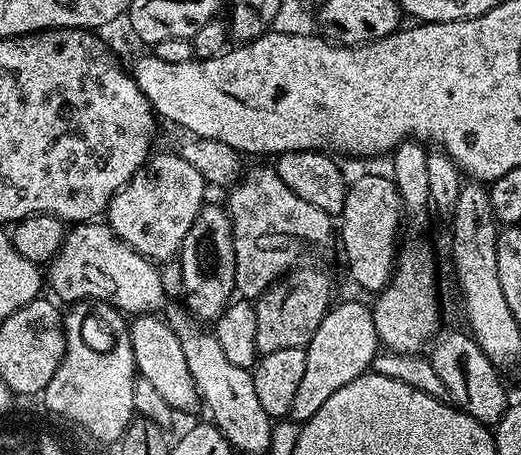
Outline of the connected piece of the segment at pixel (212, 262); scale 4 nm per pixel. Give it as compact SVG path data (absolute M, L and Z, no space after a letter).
M205 203L198 211L198 219L194 219L190 231L186 231L186 239L178 254L178 264L184 280L182 301L188 312L205 322L215 322L236 293L232 220L223 204Z

